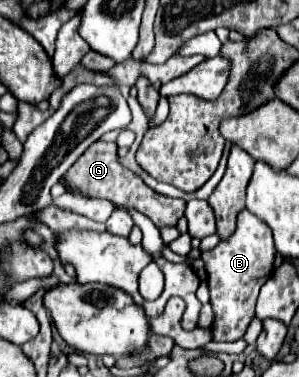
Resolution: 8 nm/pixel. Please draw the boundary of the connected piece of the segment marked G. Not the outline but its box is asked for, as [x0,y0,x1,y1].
[63,140,185,226]

